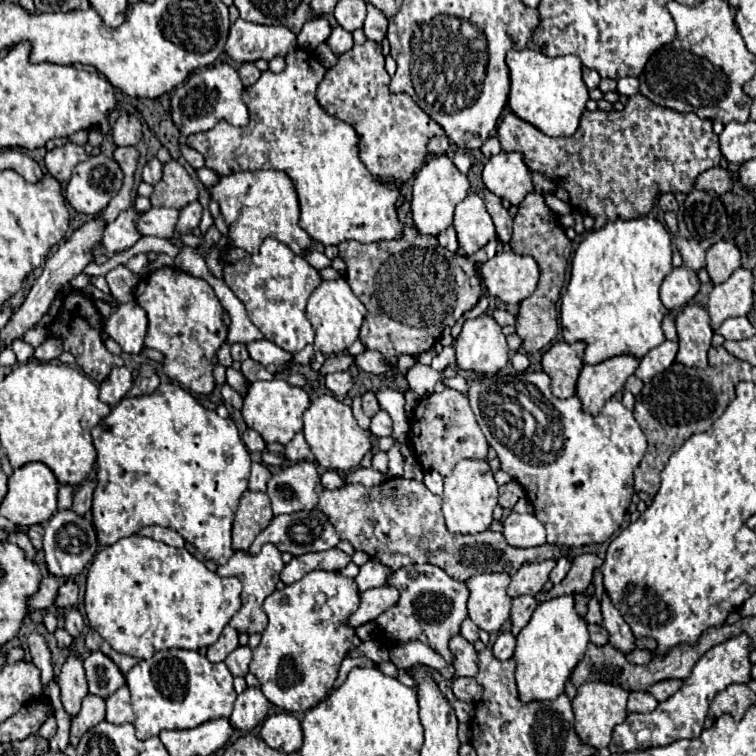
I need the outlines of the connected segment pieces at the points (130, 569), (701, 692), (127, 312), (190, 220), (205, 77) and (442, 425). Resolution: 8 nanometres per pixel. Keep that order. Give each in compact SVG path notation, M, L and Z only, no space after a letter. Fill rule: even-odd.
M128 536L120 538L112 546L102 548L94 556L86 580L84 610L90 628L94 628L114 650L130 654L138 660L148 660L158 650L198 650L212 646L222 628L240 610L240 590L242 584L238 578L220 578L216 572L210 572L204 562L196 560L186 548L172 548L146 536Z
M738 634L722 644L716 644L714 648L710 648L692 668L692 674L684 680L684 686L670 696L668 700L660 702L658 708L650 714L628 714L626 720L622 724L618 724L612 732L612 740L608 744L610 752L630 752L630 750L646 750L652 746L666 746L672 744L680 738L696 738L700 736L702 728L704 728L704 720L708 716L708 708L710 702L714 700L714 696L724 690L728 684L732 682L750 682L750 660L748 660L748 636ZM648 728L650 730L650 738L646 742L638 742L636 734L638 730Z
M136 302L120 304L110 314L104 332L114 338L124 352L140 354L144 350L144 338L148 332L148 318L144 308Z
M192 202L180 210L180 220L178 220L176 230L180 234L190 234L194 228L198 228L200 218L202 218L202 206L200 202Z
M218 62L214 66L202 68L194 72L180 88L176 88L176 94L172 96L172 120L184 136L206 132L220 120L226 120L232 126L246 126L248 108L242 100L242 92L244 84L240 82L238 72L230 64Z
M446 388L442 394L432 394L418 402L410 416L410 440L422 468L436 470L442 476L448 476L464 458L484 460L488 454L488 442L476 422L468 398L452 388Z

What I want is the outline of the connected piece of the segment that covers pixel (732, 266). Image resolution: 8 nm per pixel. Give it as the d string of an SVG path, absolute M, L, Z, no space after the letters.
M720 240L708 248L706 270L714 284L726 282L730 278L730 274L738 268L740 268L740 250L734 244Z

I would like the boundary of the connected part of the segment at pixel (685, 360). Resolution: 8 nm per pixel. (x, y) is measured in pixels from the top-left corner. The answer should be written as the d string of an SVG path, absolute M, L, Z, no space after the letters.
M688 304L676 314L678 352L676 361L692 368L708 366L708 348L712 340L710 316L702 306Z

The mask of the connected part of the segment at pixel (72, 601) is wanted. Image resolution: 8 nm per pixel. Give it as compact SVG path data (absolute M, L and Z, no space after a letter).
M68 580L58 588L54 606L56 608L72 608L72 606L76 606L76 602L78 602L78 586L72 580Z

